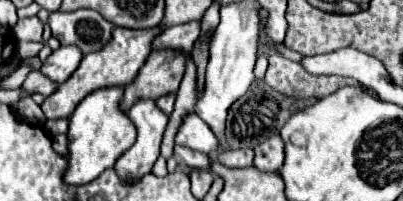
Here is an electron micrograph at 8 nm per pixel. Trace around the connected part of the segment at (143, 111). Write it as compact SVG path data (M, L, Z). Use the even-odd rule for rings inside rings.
M138 100L128 110L128 116L132 124L136 124L138 136L114 166L122 182L140 180L152 172L152 166L160 156L160 142L168 124L168 116L154 106L154 100Z

